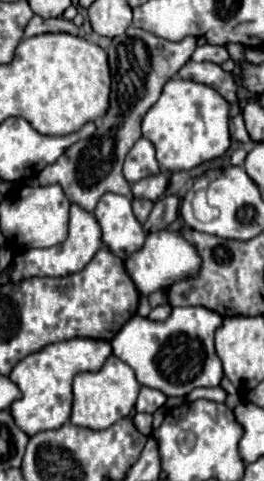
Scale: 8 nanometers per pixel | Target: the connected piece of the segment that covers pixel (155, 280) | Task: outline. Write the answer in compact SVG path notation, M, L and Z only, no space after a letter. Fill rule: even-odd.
M160 230L146 236L146 244L130 254L126 258L126 270L130 272L134 284L138 284L138 292L148 296L154 290L168 288L174 280L180 280L182 276L194 276L198 272L198 252L194 252L194 246L186 240L182 240L180 232L174 230Z

